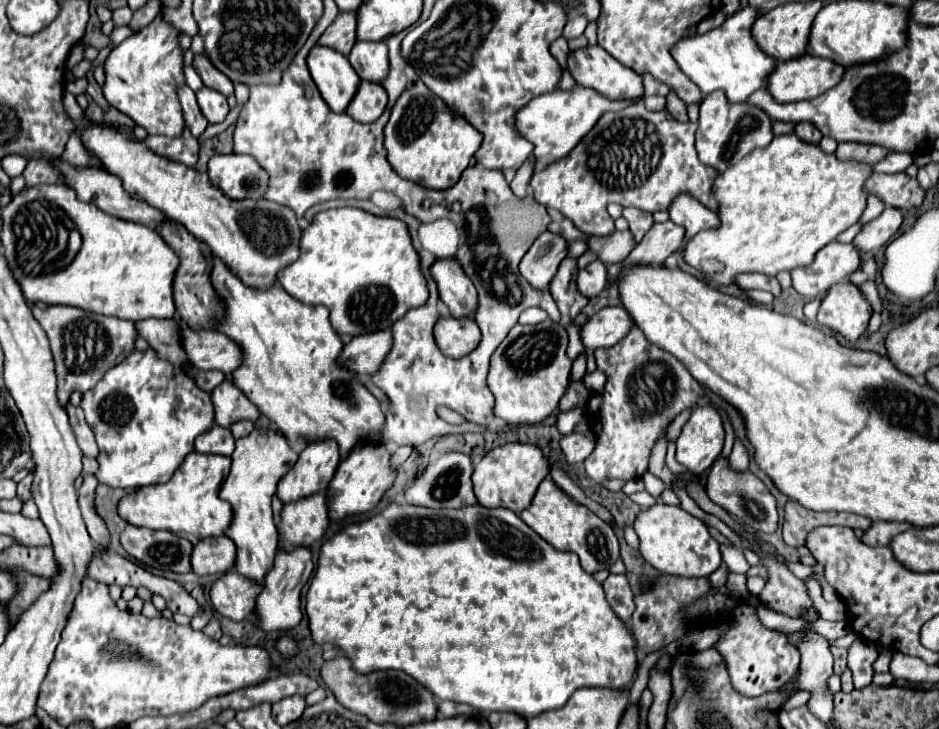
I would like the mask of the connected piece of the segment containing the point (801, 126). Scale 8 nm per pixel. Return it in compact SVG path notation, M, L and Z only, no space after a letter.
M799 122L795 126L795 134L805 140L805 142L811 142L811 144L819 144L819 140L823 138L823 134L819 132L819 128L815 128L815 124L811 122Z

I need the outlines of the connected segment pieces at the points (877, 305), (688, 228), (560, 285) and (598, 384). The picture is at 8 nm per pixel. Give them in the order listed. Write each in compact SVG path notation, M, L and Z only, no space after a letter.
M873 281L866 282L859 286L859 289L863 293L864 297L871 304L873 310L881 313L883 310L883 306L875 283Z
M681 194L679 198L673 200L669 208L669 216L675 224L681 224L685 228L685 240L691 240L691 236L695 236L697 232L719 226L719 216L707 210L689 194Z
M565 258L561 262L555 278L549 284L551 296L557 302L557 308L563 314L565 320L573 320L589 302L589 298L583 296L575 286L577 270L579 270L577 260L575 258Z
M595 370L593 374L585 374L583 382L585 382L585 388L589 390L589 394L601 394L603 392L603 384L607 382L607 376L603 376L603 372Z

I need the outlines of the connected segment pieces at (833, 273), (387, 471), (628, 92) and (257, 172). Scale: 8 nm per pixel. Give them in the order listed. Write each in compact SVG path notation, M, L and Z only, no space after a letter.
M833 242L827 248L819 250L819 256L807 268L795 268L791 272L793 288L807 296L815 298L817 294L827 292L833 284L843 282L861 266L861 254L853 244Z
M359 444L351 454L339 464L329 488L327 488L327 506L331 520L343 520L361 512L369 512L377 506L383 492L393 484L395 472L389 464L391 454L381 444Z
M585 46L585 48L569 52L569 56L567 56L567 70L569 70L569 74L573 76L573 80L579 86L593 88L593 90L597 90L599 94L603 94L603 96L607 96L611 100L643 96L641 76L635 70L631 70L631 68L623 66L621 62L617 62L611 54L603 52L603 48L599 48L599 46Z
M215 154L209 160L209 180L233 200L257 200L267 190L267 172L245 154Z

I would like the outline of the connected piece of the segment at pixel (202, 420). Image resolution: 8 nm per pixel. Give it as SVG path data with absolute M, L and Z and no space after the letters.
M147 348L143 352L141 350L133 350L131 356L127 356L123 362L119 362L115 368L111 368L111 372L107 372L107 376L103 376L103 380L99 380L99 384L95 388L91 388L91 390L87 390L83 394L81 408L85 412L85 418L87 418L93 434L95 434L95 440L97 440L99 450L101 450L101 454L97 458L99 472L95 476L99 478L101 484L107 484L107 486L113 486L113 488L141 488L141 486L149 486L149 484L167 482L175 474L175 470L179 468L179 464L185 460L185 456L195 450L195 438L201 436L203 432L207 432L213 426L213 422L215 422L215 406L211 404L211 394L205 392L205 390L201 390L191 376L187 376L179 368L173 368L171 362L159 360L159 356L155 356L153 348Z

